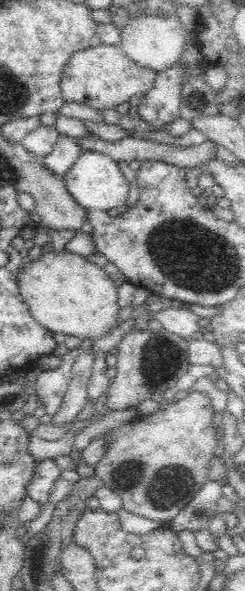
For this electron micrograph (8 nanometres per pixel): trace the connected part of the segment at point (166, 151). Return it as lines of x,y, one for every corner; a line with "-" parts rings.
76,138
80,144
82,152
100,152
116,160
118,164
122,160
132,162
132,160
160,160
168,162
178,168
198,168
202,164
208,164
212,158
216,158
216,144
214,142
204,142
200,146
184,148
184,146
166,146
166,144
154,144
150,140
140,140
140,138
124,138
122,142
108,144
106,140
90,140
90,138

